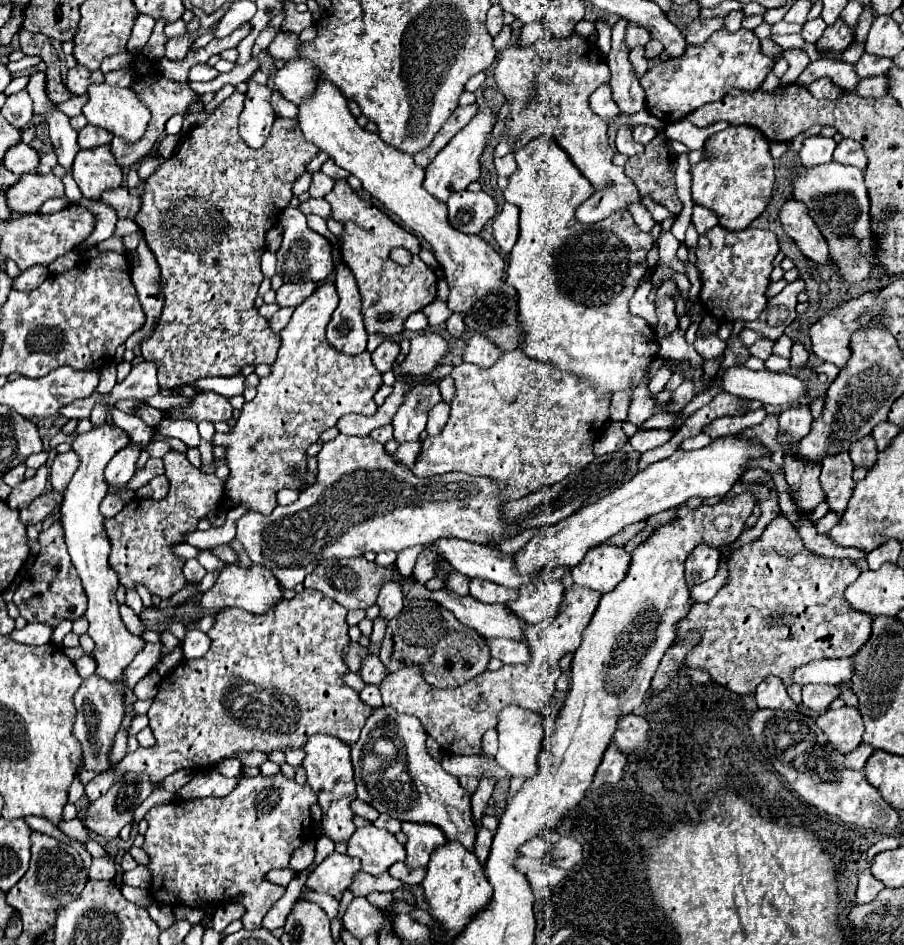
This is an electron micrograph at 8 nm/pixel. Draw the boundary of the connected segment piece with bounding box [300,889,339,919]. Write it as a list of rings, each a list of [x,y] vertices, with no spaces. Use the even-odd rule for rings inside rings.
[[[306,889],[300,894],[300,897],[307,898],[307,900],[311,900],[321,906],[329,919],[335,918],[338,914],[339,901],[329,894],[317,893]]]

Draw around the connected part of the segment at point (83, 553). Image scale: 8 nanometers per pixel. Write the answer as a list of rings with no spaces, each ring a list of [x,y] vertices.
[[[103,424],[93,428],[87,434],[79,434],[73,442],[73,452],[81,458],[81,464],[69,482],[63,502],[61,502],[61,522],[65,528],[65,542],[69,548],[69,556],[73,566],[77,568],[85,594],[89,598],[87,606],[87,620],[89,620],[89,636],[95,642],[95,660],[97,660],[97,674],[115,682],[121,678],[121,670],[133,660],[133,656],[147,644],[141,636],[131,634],[121,616],[119,604],[115,600],[115,592],[119,586],[119,576],[109,568],[109,536],[105,536],[105,516],[99,512],[103,498],[107,496],[107,486],[103,478],[103,470],[109,460],[129,444],[129,436],[117,428],[115,424]]]

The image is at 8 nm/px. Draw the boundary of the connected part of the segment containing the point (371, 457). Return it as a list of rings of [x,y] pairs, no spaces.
[[[339,434],[335,440],[331,442],[325,442],[321,446],[321,452],[317,454],[317,462],[319,462],[319,480],[303,490],[299,494],[299,500],[295,504],[289,504],[289,506],[277,506],[273,510],[271,516],[263,516],[259,512],[247,512],[245,516],[239,518],[237,522],[237,540],[243,544],[245,552],[249,554],[251,562],[253,564],[261,564],[265,568],[269,568],[273,572],[273,576],[279,580],[279,584],[287,590],[293,590],[295,584],[303,582],[305,576],[309,572],[313,572],[321,562],[325,560],[339,560],[339,558],[353,558],[353,556],[363,556],[365,552],[373,550],[373,552],[385,552],[385,550],[393,550],[393,552],[401,552],[409,546],[415,546],[415,544],[433,544],[435,540],[439,538],[461,538],[461,540],[469,540],[469,542],[477,542],[477,544],[483,544],[483,546],[493,546],[493,548],[499,548],[505,540],[511,540],[515,536],[521,534],[521,528],[515,526],[505,514],[503,514],[503,504],[507,504],[507,500],[501,500],[501,486],[497,484],[497,480],[487,480],[485,476],[481,478],[475,478],[475,476],[469,476],[469,474],[461,474],[461,472],[449,472],[449,474],[441,474],[441,476],[431,476],[431,478],[417,478],[413,472],[409,472],[403,464],[397,464],[385,450],[379,442],[375,442],[373,438],[369,436],[345,436],[345,434]]]

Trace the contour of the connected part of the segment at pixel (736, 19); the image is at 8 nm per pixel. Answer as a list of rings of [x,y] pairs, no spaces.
[[[733,10],[723,18],[723,28],[729,32],[737,32],[741,28],[741,18],[743,18],[743,10]]]

